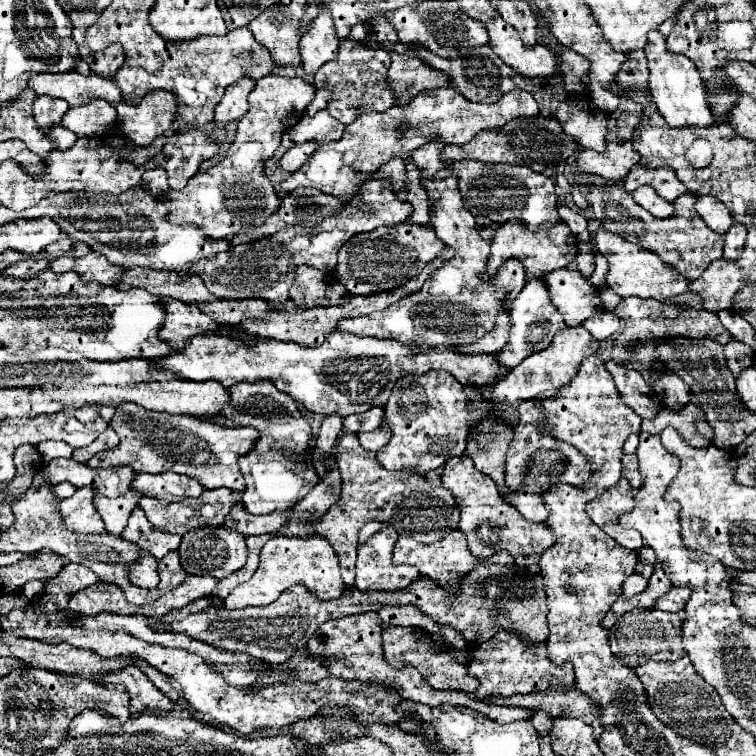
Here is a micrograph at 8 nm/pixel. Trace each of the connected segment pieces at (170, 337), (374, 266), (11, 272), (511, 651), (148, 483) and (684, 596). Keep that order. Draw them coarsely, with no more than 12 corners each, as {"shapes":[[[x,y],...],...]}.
{"shapes":[[[164,305],[166,321],[160,339],[172,351],[192,337],[218,331],[218,323],[196,305]],[[432,225],[378,227],[338,251],[338,283],[388,291],[446,245]],[[30,257],[10,265],[6,277],[30,279],[48,267],[46,261]],[[500,631],[472,651],[478,699],[574,687],[546,645]],[[136,473],[132,489],[166,503],[198,497],[196,479]],[[672,587],[658,609],[678,613],[690,599],[690,589]]]}

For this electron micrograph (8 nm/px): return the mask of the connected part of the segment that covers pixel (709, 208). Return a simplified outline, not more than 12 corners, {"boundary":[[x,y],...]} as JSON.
{"boundary":[[698,195],[696,211],[716,233],[734,217],[714,195]]}

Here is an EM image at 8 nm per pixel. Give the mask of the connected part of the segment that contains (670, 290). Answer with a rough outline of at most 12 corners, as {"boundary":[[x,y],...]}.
{"boundary":[[596,229],[610,255],[606,283],[620,297],[662,301],[688,279],[652,251]]}

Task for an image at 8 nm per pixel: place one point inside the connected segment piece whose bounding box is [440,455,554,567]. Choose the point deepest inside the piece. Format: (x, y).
(490, 525)

